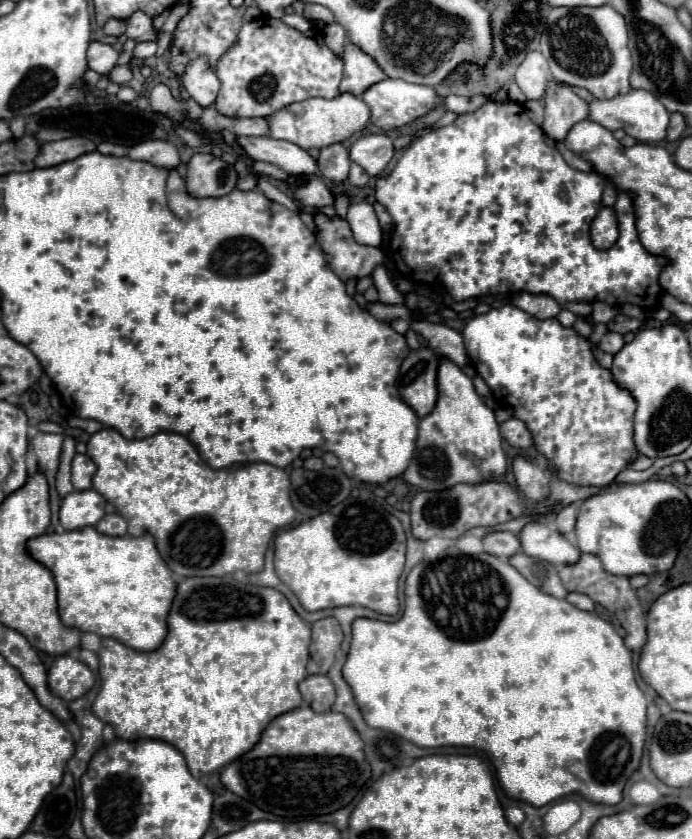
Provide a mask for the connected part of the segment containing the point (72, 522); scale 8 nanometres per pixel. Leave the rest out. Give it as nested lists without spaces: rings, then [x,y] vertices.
[[[73,491],[69,497],[63,497],[61,509],[59,509],[59,523],[63,529],[81,529],[87,525],[95,525],[103,515],[105,499],[95,491]]]

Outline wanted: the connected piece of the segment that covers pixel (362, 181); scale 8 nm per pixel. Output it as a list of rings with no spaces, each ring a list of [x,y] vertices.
[[[351,165],[351,171],[349,171],[349,181],[353,183],[353,185],[357,185],[357,187],[363,187],[363,185],[367,185],[367,181],[369,181],[369,175],[359,167],[359,165]]]

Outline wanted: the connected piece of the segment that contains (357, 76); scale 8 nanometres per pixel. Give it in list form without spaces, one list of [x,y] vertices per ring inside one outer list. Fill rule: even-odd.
[[[353,43],[345,45],[343,65],[345,65],[345,69],[343,69],[343,79],[341,79],[339,91],[349,91],[353,95],[361,95],[373,83],[385,79],[385,73],[377,65],[377,61],[373,61],[373,57],[369,57],[367,53],[361,53],[361,49],[357,49],[357,45],[353,45]]]

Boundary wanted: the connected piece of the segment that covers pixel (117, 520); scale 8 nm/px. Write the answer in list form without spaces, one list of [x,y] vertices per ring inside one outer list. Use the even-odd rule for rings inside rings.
[[[111,513],[111,515],[105,515],[95,525],[95,529],[105,535],[127,535],[127,521],[119,513]]]

